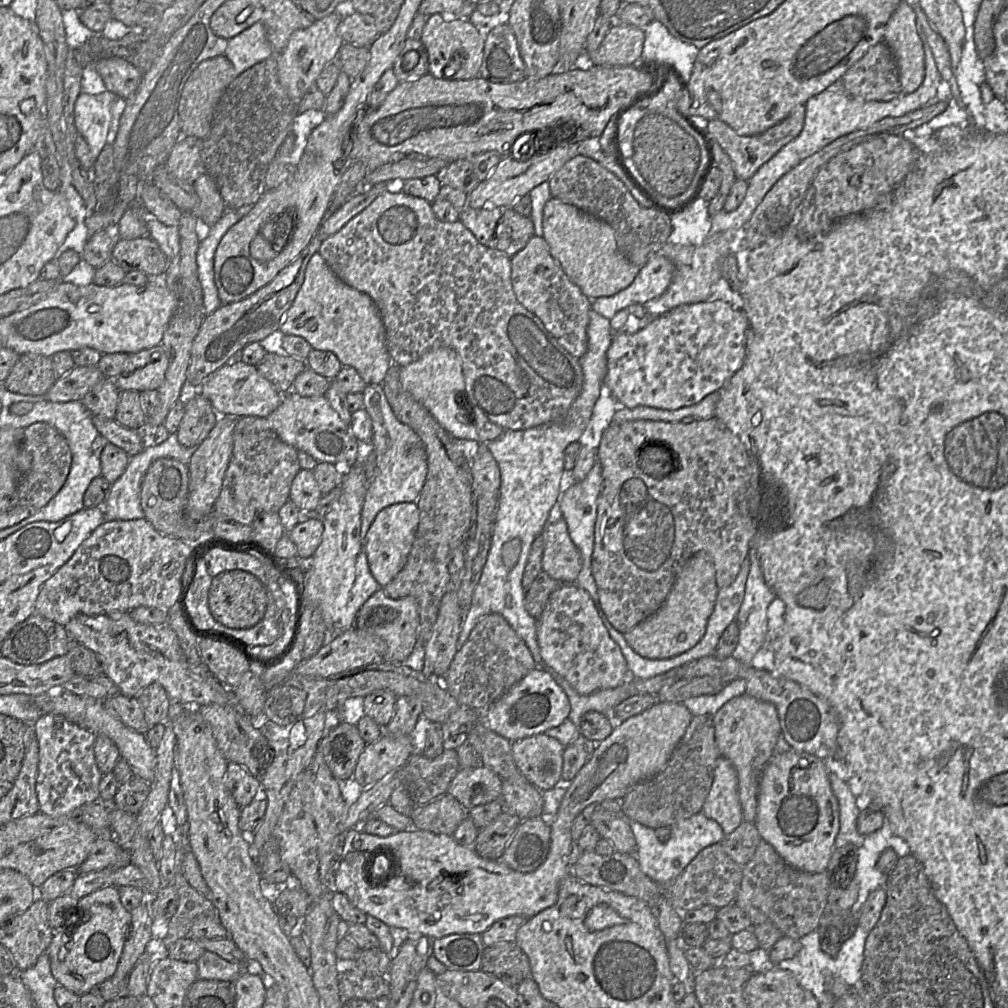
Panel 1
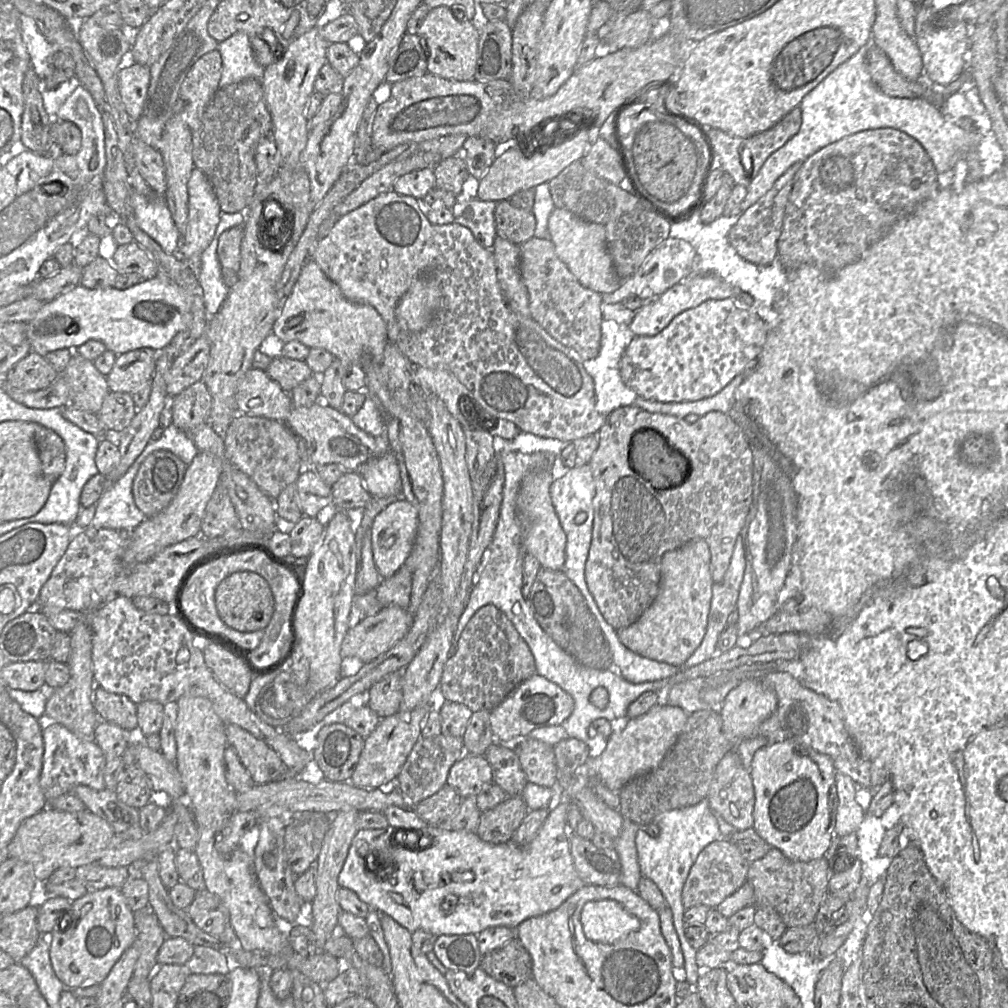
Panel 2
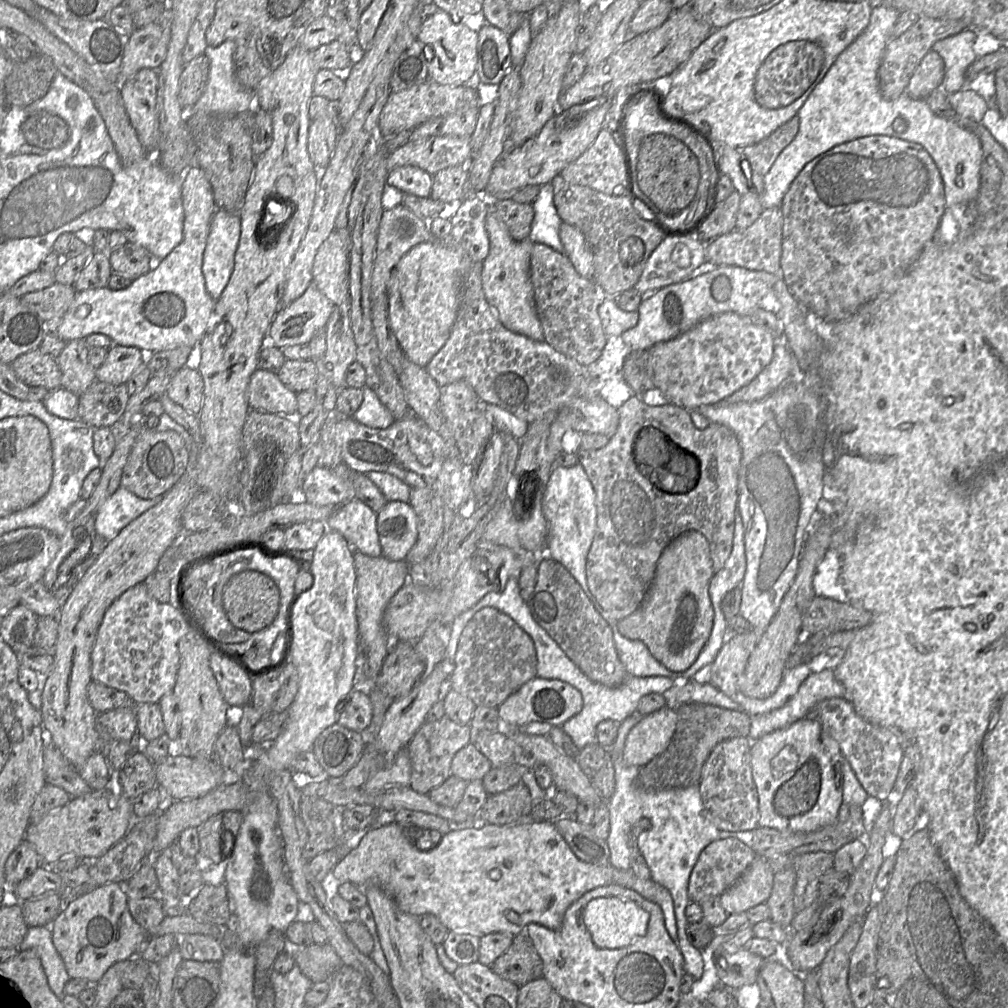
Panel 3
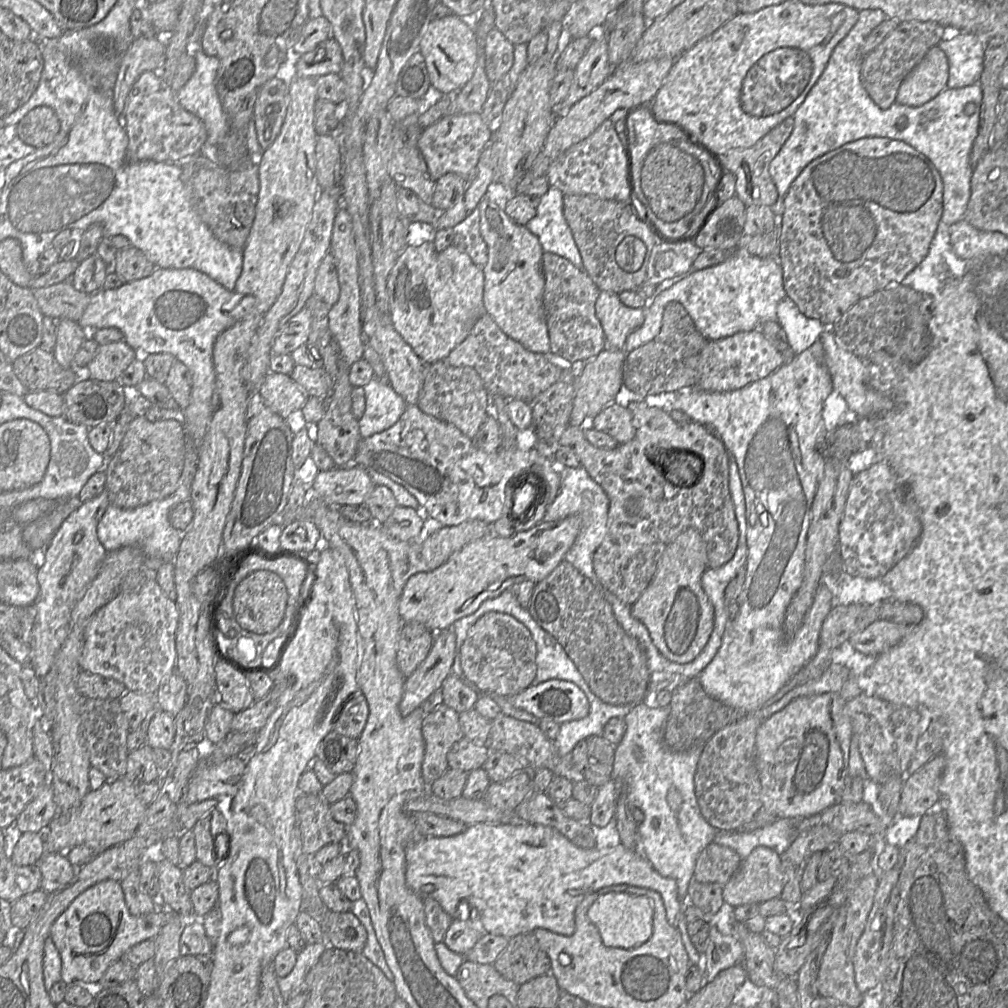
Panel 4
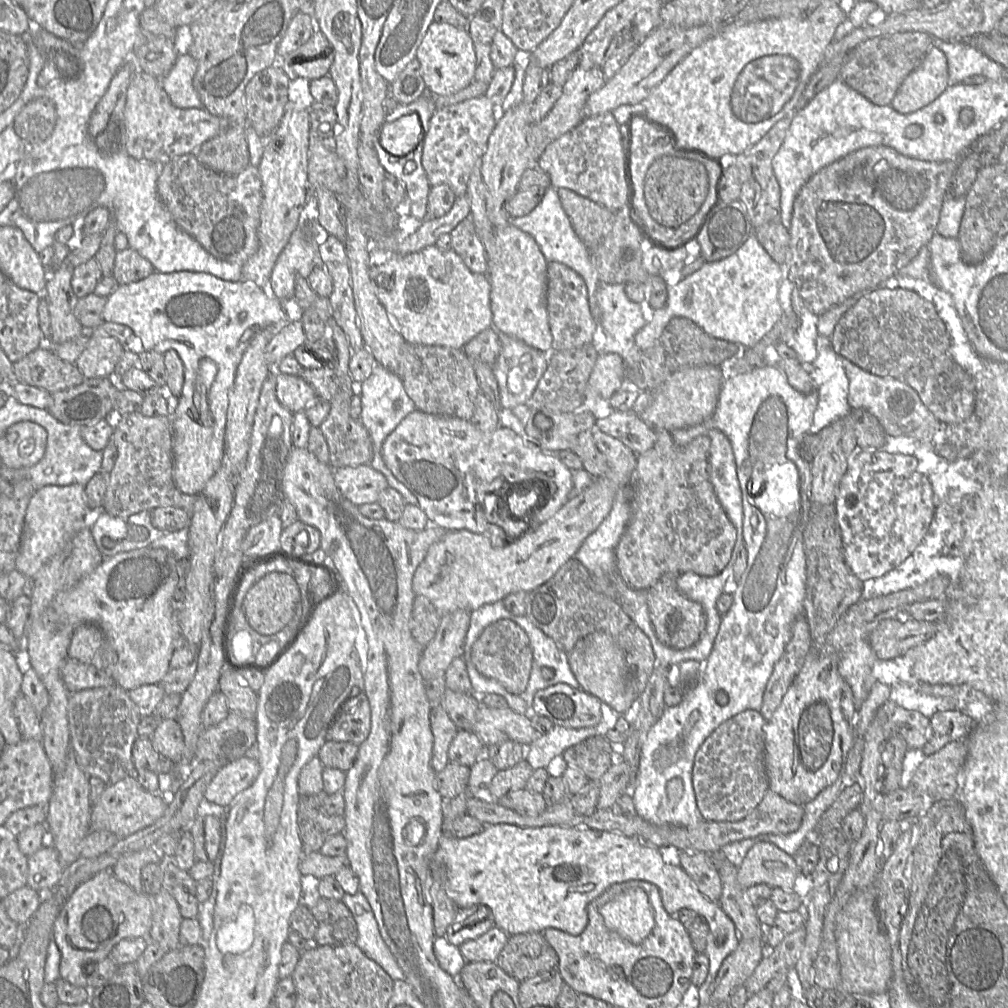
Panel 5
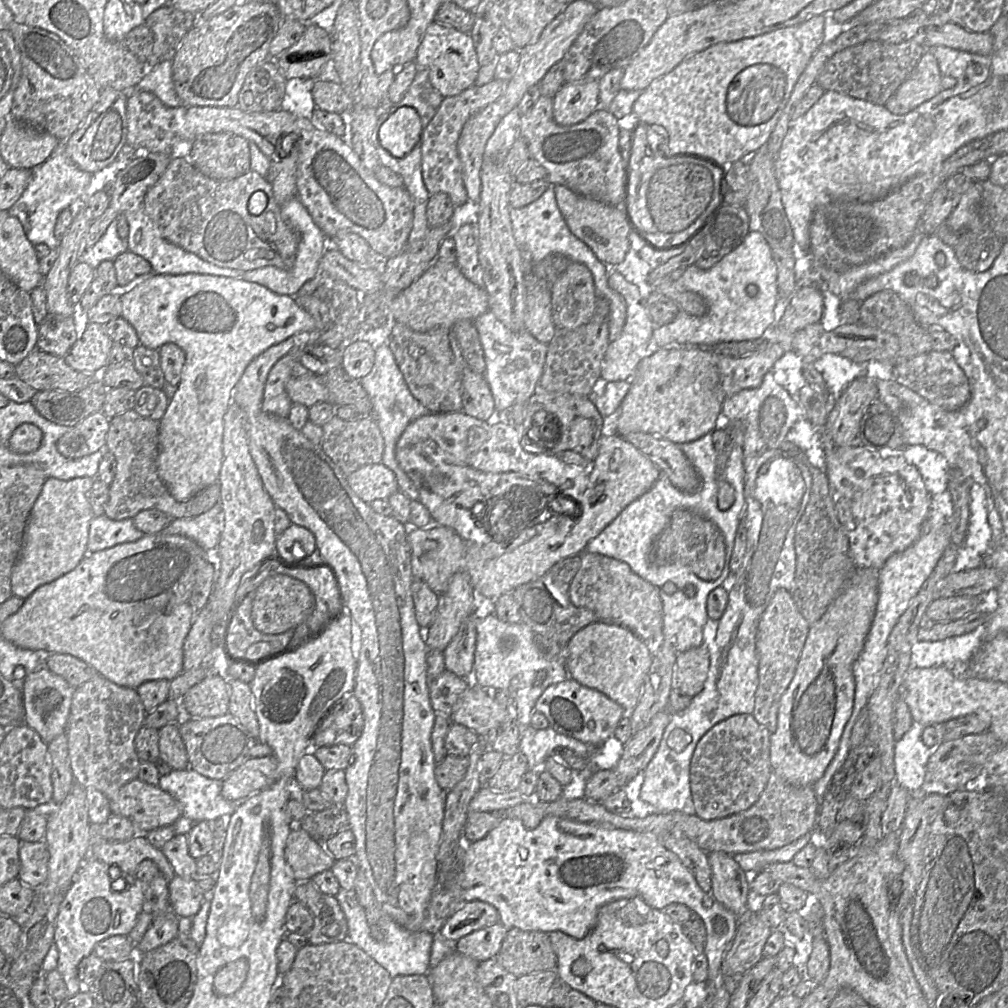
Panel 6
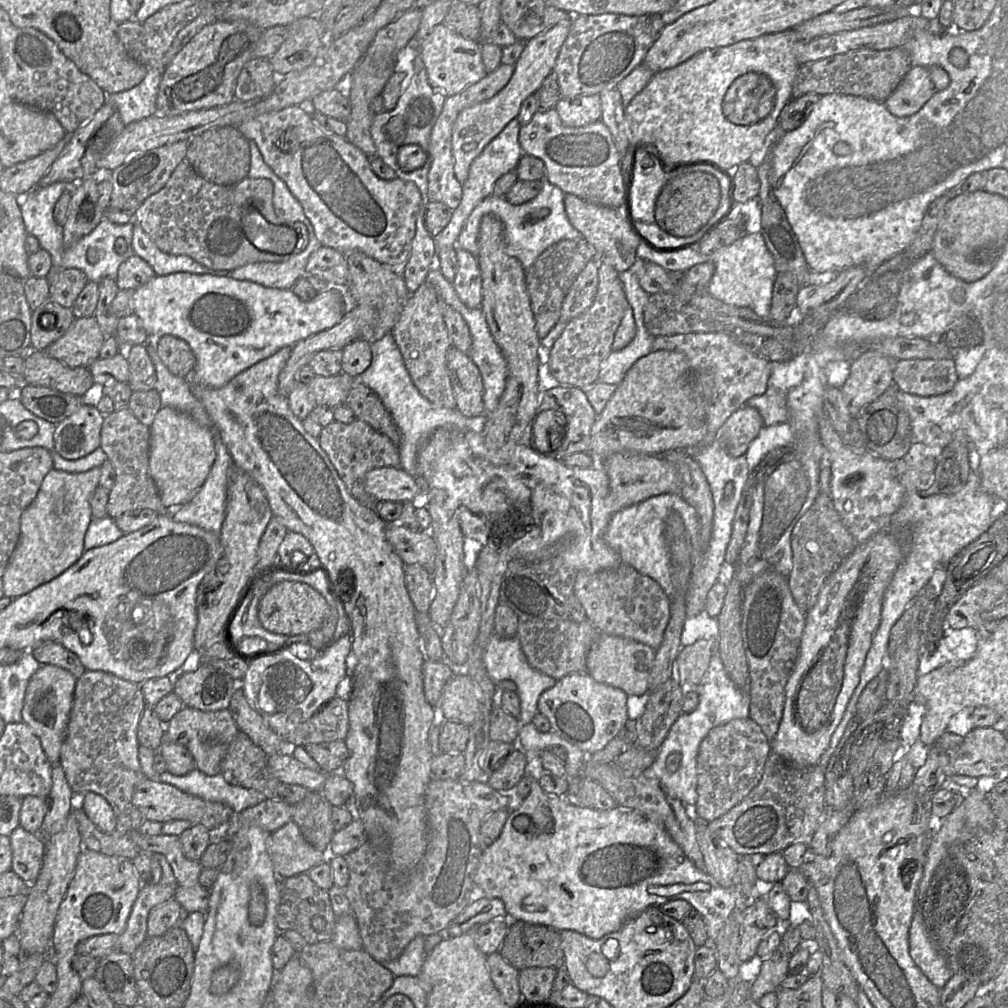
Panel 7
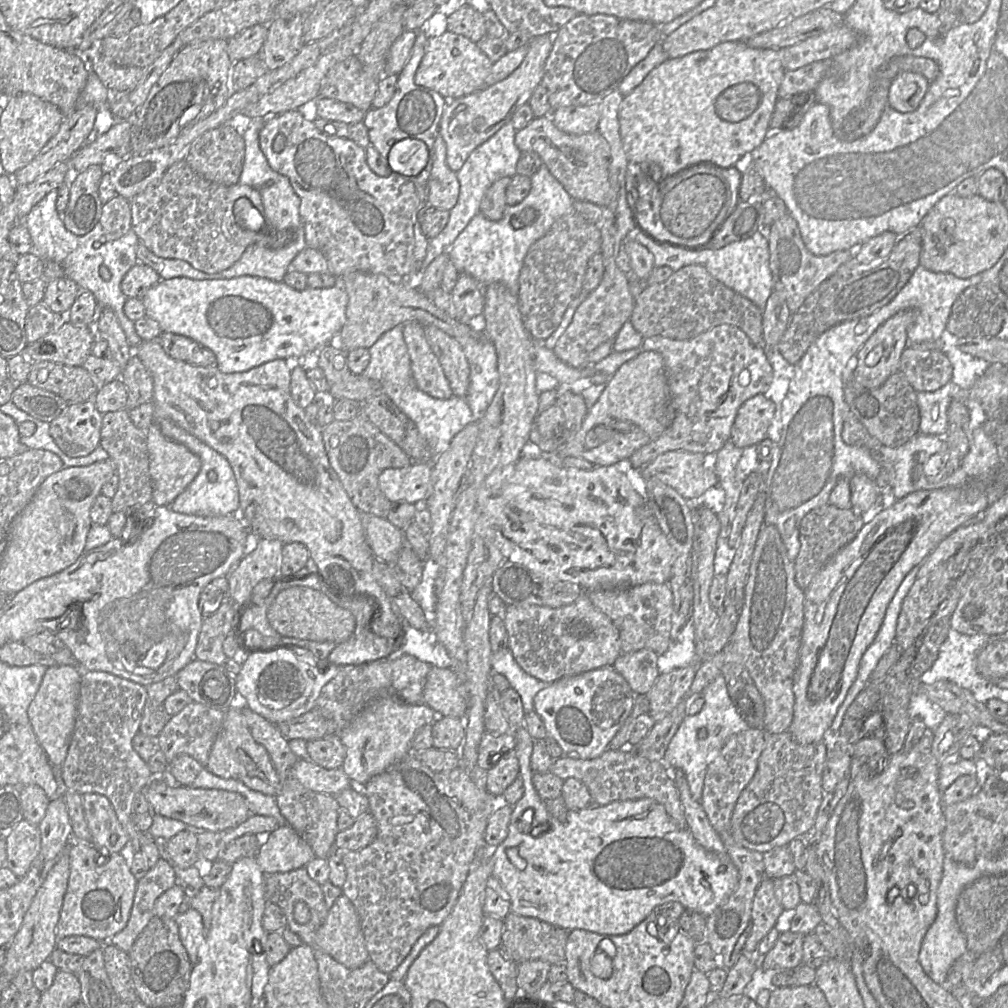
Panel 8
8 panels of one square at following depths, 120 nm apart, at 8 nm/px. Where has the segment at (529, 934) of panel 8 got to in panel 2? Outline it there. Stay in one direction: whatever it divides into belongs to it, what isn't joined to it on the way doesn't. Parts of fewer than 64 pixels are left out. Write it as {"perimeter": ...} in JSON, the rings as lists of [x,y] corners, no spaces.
{"perimeter":[[[516,937],[484,955],[480,968],[511,988],[532,978],[531,956]]]}

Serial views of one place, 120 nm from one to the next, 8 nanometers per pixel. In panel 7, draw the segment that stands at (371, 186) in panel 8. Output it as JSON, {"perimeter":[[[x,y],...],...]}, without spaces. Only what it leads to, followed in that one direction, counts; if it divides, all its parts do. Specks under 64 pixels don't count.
{"perimeter":[[[299,106],[264,113],[241,122],[239,131],[254,141],[264,162],[281,178],[300,202],[322,246],[343,254],[361,251],[389,267],[400,269],[408,260],[416,231],[416,219],[421,204],[421,193],[412,181],[401,178],[384,180],[375,174],[370,158],[342,137],[315,123]]]}

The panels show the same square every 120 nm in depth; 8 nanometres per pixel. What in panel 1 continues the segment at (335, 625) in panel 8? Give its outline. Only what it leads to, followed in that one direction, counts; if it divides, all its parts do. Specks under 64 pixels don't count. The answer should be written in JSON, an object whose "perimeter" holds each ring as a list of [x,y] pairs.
{"perimeter":[[[224,571],[213,577],[208,603],[211,614],[222,625],[232,629],[250,628],[260,622],[266,612],[267,589],[255,575],[247,571]]]}

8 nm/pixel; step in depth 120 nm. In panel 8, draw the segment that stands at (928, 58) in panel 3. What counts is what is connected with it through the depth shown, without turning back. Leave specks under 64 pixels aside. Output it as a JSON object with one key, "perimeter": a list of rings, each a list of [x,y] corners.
{"perimeter":[[[901,73],[891,81],[888,105],[901,113],[912,112],[919,107],[929,85],[930,81],[920,73]]]}

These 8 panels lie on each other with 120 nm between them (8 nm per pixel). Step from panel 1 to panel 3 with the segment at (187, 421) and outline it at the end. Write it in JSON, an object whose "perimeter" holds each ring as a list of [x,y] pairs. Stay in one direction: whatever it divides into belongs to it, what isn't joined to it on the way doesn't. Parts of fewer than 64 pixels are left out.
{"perimeter":[[[182,367],[173,376],[166,394],[186,411],[199,415],[203,406],[204,380],[195,367]]]}

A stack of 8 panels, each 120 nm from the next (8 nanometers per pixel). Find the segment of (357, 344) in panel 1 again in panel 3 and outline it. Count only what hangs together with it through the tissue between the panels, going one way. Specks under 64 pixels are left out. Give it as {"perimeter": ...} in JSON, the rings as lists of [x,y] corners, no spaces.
{"perimeter":[[[312,281],[299,298],[278,310],[268,334],[279,349],[308,344],[317,331],[325,329],[336,308]]]}

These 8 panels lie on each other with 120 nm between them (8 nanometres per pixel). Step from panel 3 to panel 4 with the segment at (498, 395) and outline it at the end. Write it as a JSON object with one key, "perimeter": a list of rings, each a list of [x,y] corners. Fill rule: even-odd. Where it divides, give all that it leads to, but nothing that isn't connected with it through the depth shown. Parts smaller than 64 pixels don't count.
{"perimeter":[[[488,313],[475,323],[467,338],[444,360],[454,367],[473,368],[490,396],[500,395],[507,400],[521,400],[527,403],[531,403],[553,385],[562,374],[562,368],[549,361],[544,354],[529,351],[507,336]],[[616,403],[609,404],[591,422],[582,423],[579,427],[604,432],[619,444],[627,443],[635,436],[631,412]]]}

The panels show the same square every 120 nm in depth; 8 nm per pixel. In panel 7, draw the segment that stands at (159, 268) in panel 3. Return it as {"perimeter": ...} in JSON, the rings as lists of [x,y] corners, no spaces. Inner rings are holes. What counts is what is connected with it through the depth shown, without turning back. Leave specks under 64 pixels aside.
{"perimeter":[[[185,272],[155,275],[132,291],[133,314],[141,320],[150,339],[172,335],[186,341],[196,358],[195,367],[190,373],[190,384],[215,389],[225,386],[236,375],[281,348],[292,348],[298,342],[332,328],[341,321],[348,305],[349,300],[344,290],[335,286],[318,292],[313,300],[305,302],[292,289],[268,288],[247,280]],[[161,407],[150,426],[149,471],[162,504],[171,511],[181,508],[205,483],[216,459],[213,434],[191,416]]]}

